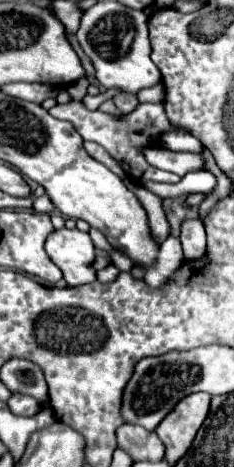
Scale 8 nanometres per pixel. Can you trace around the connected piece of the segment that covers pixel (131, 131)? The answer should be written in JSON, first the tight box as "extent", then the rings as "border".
{"extent":[49,78,180,183],"border":[[[82,78],[79,81],[69,85],[67,91],[70,96],[73,97],[71,103],[67,105],[55,105],[53,109],[49,109],[49,113],[57,119],[67,119],[73,123],[73,127],[77,129],[77,133],[85,139],[85,141],[95,141],[99,145],[103,145],[109,155],[125,169],[125,163],[129,167],[129,173],[131,177],[137,181],[137,183],[145,183],[149,179],[153,181],[159,181],[159,183],[177,183],[180,181],[180,177],[173,173],[163,171],[161,169],[155,169],[151,167],[141,149],[143,147],[149,147],[151,145],[151,135],[153,135],[153,143],[159,139],[161,133],[173,129],[173,125],[167,121],[167,115],[165,115],[165,109],[161,103],[140,103],[139,107],[129,113],[129,115],[123,115],[121,119],[113,117],[113,115],[107,115],[107,113],[101,113],[101,111],[89,111],[82,103],[83,97],[87,94],[89,81],[86,78]]]}

